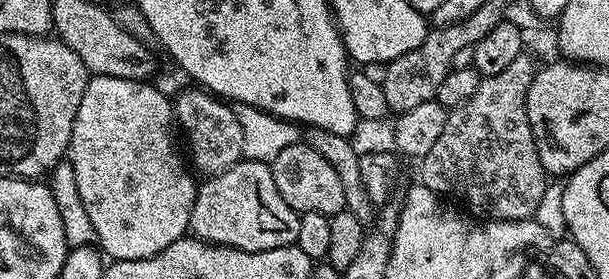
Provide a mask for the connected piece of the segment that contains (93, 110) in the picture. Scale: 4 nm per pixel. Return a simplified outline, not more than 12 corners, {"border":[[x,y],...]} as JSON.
{"border":[[86,80],[68,161],[111,260],[187,234],[199,184],[153,82]]}

